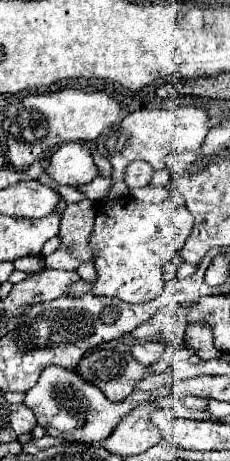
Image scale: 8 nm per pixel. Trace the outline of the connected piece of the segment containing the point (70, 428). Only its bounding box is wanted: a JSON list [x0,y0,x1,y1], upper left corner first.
[25,365,171,443]

